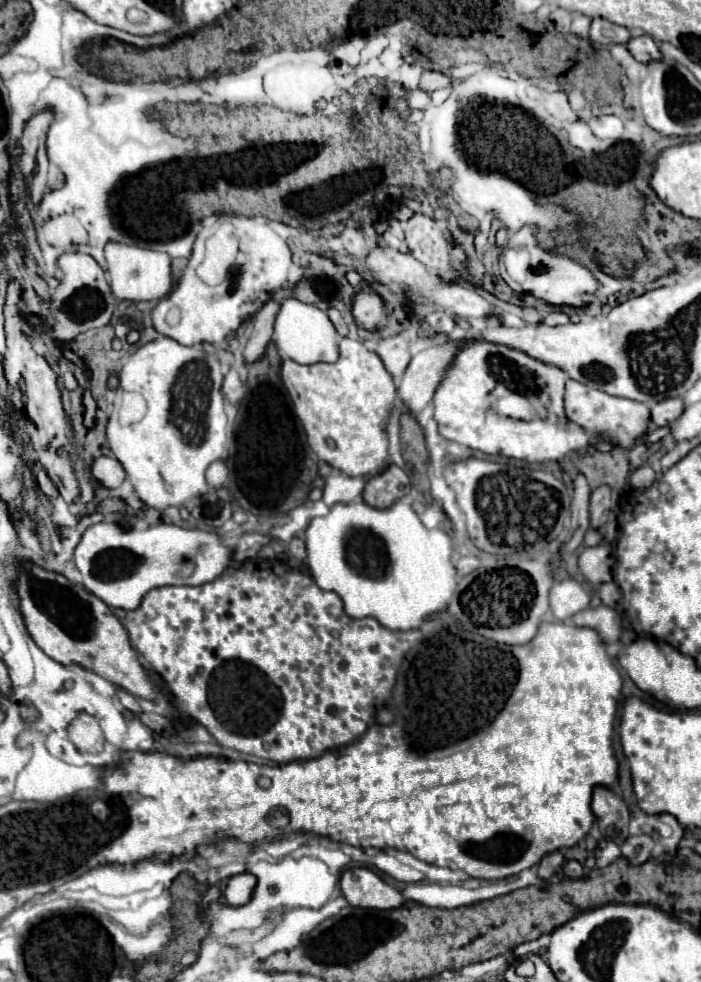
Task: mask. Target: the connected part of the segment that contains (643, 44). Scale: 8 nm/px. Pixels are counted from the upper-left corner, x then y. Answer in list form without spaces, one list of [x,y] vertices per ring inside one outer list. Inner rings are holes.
[[[637,35],[637,37],[633,37],[629,41],[627,49],[631,51],[631,55],[635,55],[635,59],[639,63],[647,63],[647,55],[649,55],[649,59],[657,59],[657,61],[661,61],[661,57],[663,57],[659,53],[659,49],[657,49],[657,43],[649,35]]]

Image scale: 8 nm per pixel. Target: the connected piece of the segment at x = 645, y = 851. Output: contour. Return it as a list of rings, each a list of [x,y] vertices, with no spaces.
[[[635,835],[635,837],[629,837],[621,851],[623,851],[623,857],[627,857],[633,865],[641,865],[645,863],[649,857],[651,857],[651,851],[653,851],[653,839],[649,835]]]

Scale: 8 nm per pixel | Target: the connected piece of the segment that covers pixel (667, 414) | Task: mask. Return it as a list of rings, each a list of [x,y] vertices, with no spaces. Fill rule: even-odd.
[[[663,399],[661,403],[651,407],[651,423],[655,427],[667,427],[681,415],[681,411],[683,411],[681,399]]]

